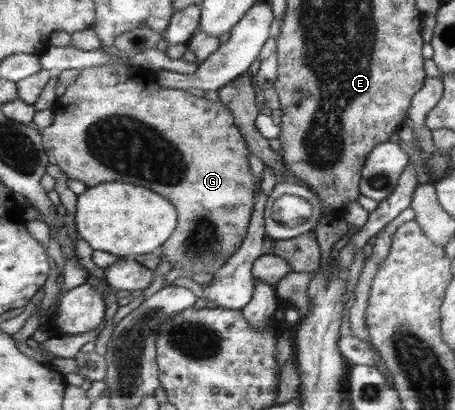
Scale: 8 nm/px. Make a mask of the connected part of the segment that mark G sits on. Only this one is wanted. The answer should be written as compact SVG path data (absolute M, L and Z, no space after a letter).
M104 63L104 65L94 66L92 68L82 69L80 77L76 79L76 83L67 87L67 91L60 97L58 102L68 110L68 112L56 112L56 120L54 126L50 128L38 128L33 122L30 128L35 128L42 132L43 142L48 154L49 162L56 165L72 180L80 180L89 188L99 186L106 182L130 182L130 184L138 184L144 188L154 188L154 192L162 192L162 196L174 204L174 210L178 213L178 224L174 228L173 235L162 244L162 253L160 260L167 260L171 263L171 268L180 270L180 277L184 276L192 278L192 274L206 272L206 274L214 274L222 263L231 257L231 255L241 246L243 237L250 220L250 208L252 208L252 188L254 187L254 178L248 170L248 150L247 144L244 144L242 133L235 126L233 114L229 108L218 102L210 102L204 97L196 97L188 93L186 89L166 88L162 84L158 84L155 80L153 72L143 70L132 65L116 65L116 63Z

